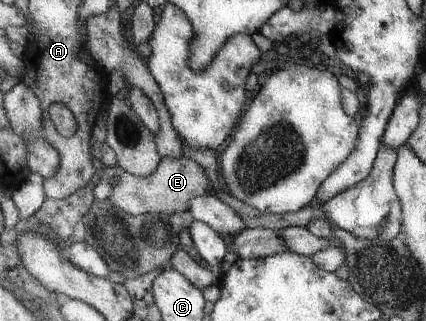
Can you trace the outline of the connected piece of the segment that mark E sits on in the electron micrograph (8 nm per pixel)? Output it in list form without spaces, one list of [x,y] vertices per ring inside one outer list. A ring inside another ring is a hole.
[[[162,156],[158,168],[150,176],[122,174],[120,182],[112,187],[109,198],[114,206],[132,216],[145,213],[182,214],[190,208],[192,198],[206,195],[206,190],[208,178],[198,162],[184,156],[180,158]]]

